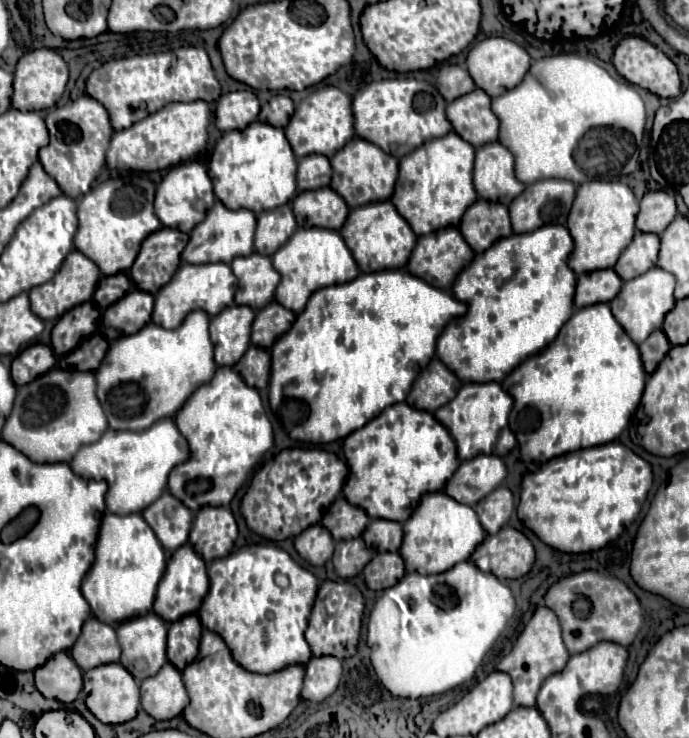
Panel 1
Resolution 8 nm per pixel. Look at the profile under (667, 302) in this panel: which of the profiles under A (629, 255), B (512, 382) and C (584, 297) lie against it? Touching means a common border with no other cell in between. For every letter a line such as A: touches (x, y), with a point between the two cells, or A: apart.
A: touches (640, 274)
B: touches (621, 325)
C: touches (617, 293)

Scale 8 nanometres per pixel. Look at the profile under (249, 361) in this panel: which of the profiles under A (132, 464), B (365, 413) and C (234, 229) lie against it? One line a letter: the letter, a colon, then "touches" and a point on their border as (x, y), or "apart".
A: apart
B: touches (270, 369)
C: apart

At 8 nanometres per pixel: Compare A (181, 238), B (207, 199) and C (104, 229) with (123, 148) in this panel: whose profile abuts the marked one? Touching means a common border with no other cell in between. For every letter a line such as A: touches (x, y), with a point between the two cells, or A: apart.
A: apart
B: touches (182, 162)
C: touches (134, 171)

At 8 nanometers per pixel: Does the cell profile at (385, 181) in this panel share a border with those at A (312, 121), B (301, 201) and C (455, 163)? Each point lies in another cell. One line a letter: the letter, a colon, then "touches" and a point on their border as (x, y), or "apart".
A: touches (341, 147)
B: touches (340, 195)
C: touches (396, 179)

